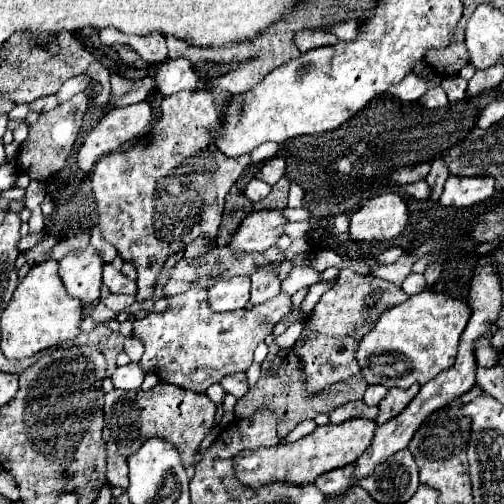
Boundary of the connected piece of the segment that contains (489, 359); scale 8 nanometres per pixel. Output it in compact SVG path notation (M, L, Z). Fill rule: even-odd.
M488 332L476 344L476 360L478 360L478 366L484 366L484 368L492 368L498 364L498 352L492 348L490 338L492 338L492 334Z

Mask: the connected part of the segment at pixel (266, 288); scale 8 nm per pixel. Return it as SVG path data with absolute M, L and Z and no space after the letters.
M270 266L260 268L250 278L252 278L252 304L262 304L264 300L270 300L272 296L280 294L280 280Z

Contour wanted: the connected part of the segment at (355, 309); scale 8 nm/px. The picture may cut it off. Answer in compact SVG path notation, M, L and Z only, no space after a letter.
M350 268L340 270L338 282L322 294L316 308L304 322L304 330L292 350L298 354L302 368L304 368L304 384L308 394L320 394L322 390L330 388L336 382L344 382L356 374L360 374L360 366L356 362L356 348L364 334L368 334L376 320L392 306L402 304L406 298L410 298L400 286L356 274Z

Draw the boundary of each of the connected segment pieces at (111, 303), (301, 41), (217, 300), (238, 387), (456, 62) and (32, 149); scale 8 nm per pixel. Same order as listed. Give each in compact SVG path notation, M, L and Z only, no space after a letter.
M110 294L108 298L102 300L110 310L114 310L116 314L118 312L124 312L130 304L134 304L134 296L126 296L126 294Z
M300 30L300 32L296 32L294 42L300 48L300 52L304 54L304 52L314 50L318 46L332 46L338 40L336 40L334 34L330 34L326 30Z
M236 276L230 280L218 280L212 288L208 288L208 296L214 312L230 312L246 308L250 300L250 278Z
M236 372L236 374L228 374L222 378L220 382L224 386L224 390L228 394L234 394L236 398L244 396L248 392L248 382L246 382L246 372Z
M454 42L452 48L426 52L424 60L430 68L434 68L434 72L444 76L454 76L462 70L462 66L470 62L470 56L468 56L468 50L464 48L464 42Z
M80 92L72 96L68 102L60 104L58 110L42 112L40 118L34 122L34 126L30 124L28 140L20 146L20 154L18 154L18 168L22 174L28 174L32 180L44 182L64 168L66 158L70 156L78 132L82 128L82 118L86 114L89 101L85 92Z

